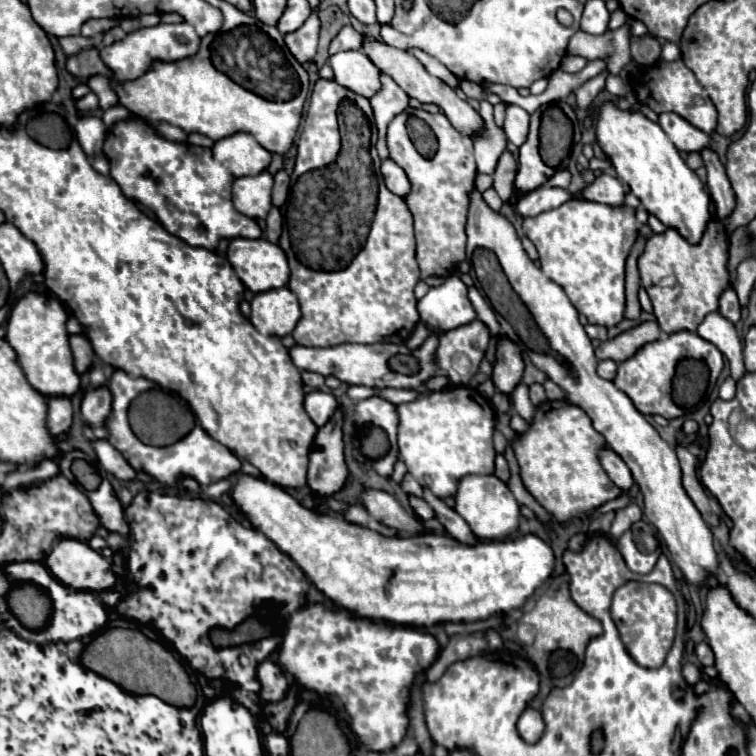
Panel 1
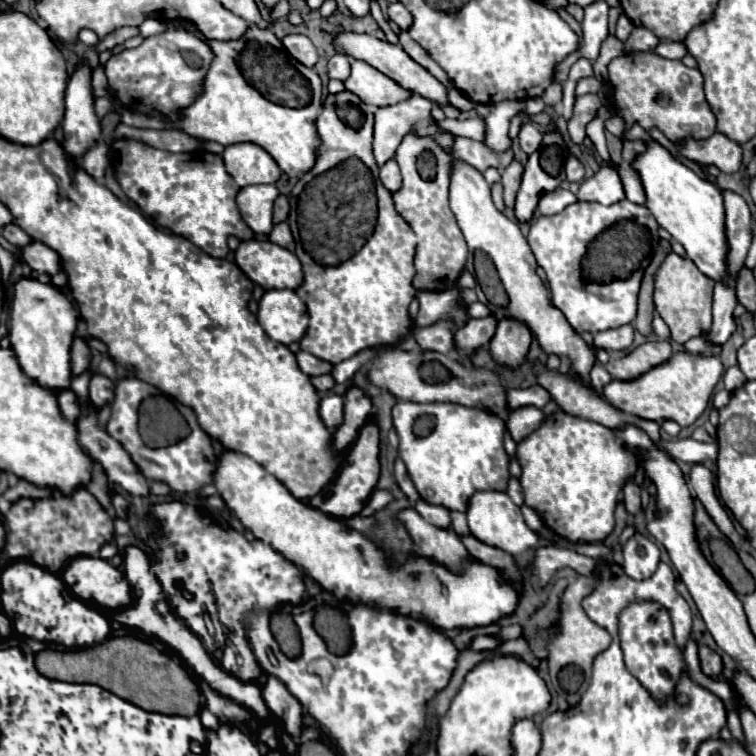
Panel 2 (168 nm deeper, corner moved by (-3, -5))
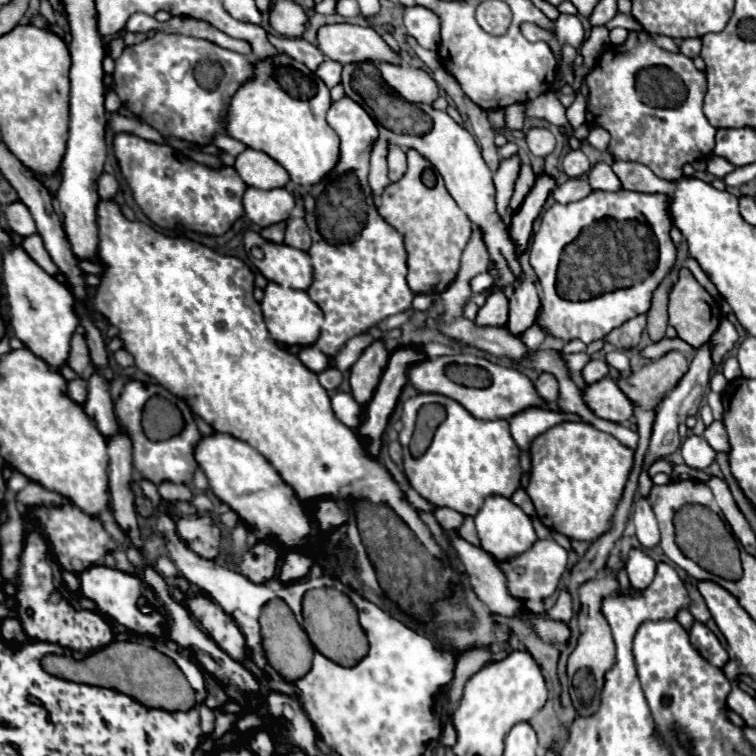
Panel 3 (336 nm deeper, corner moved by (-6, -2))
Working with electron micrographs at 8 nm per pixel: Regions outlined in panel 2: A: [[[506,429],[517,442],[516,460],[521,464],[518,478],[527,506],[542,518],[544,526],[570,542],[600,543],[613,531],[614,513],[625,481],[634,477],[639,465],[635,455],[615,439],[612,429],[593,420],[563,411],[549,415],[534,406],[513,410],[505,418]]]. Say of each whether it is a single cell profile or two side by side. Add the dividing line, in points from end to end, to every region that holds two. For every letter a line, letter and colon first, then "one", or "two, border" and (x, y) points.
A: two, border (546, 415), (531, 433), (517, 443)

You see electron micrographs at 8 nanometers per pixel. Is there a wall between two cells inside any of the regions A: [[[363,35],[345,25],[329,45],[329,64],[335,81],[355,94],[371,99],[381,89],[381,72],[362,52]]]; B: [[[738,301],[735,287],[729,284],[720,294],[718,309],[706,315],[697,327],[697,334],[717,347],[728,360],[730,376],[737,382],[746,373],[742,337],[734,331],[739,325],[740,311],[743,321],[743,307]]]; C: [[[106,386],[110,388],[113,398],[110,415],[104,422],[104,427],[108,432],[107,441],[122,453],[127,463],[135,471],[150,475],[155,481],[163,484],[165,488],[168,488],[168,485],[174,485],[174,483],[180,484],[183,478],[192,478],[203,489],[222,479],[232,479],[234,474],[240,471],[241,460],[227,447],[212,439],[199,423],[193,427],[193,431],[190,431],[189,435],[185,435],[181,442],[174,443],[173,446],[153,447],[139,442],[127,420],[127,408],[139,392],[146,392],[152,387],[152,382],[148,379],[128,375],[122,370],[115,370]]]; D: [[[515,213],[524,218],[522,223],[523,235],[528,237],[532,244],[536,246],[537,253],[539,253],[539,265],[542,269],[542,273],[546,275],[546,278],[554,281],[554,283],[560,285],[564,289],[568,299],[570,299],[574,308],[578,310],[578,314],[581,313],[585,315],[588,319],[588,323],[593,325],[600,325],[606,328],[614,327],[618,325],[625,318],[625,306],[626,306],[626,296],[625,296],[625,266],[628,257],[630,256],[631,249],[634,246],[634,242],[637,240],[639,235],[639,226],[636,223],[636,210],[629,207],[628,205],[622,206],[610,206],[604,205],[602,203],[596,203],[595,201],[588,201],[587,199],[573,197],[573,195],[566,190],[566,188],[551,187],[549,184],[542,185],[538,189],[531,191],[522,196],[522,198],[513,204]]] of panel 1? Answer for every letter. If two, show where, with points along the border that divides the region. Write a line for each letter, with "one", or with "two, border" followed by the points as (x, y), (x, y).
A: two, border (360, 50), (342, 50), (329, 56)
B: two, border (717, 309), (725, 318), (737, 325)
C: one
D: two, border (573, 198), (569, 198), (554, 208), (524, 218)

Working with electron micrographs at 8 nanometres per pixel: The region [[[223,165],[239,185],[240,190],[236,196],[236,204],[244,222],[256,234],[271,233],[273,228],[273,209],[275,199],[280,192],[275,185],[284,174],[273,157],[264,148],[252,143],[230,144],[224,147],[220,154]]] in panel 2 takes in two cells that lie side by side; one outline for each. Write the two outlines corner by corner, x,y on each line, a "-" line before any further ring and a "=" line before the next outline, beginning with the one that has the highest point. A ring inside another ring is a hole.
252,143
230,144
220,154
228,174
240,188
252,184
276,184
284,174
264,148
=
252,184
240,188
236,204
244,222
254,233
271,233
274,203
279,195
275,184

